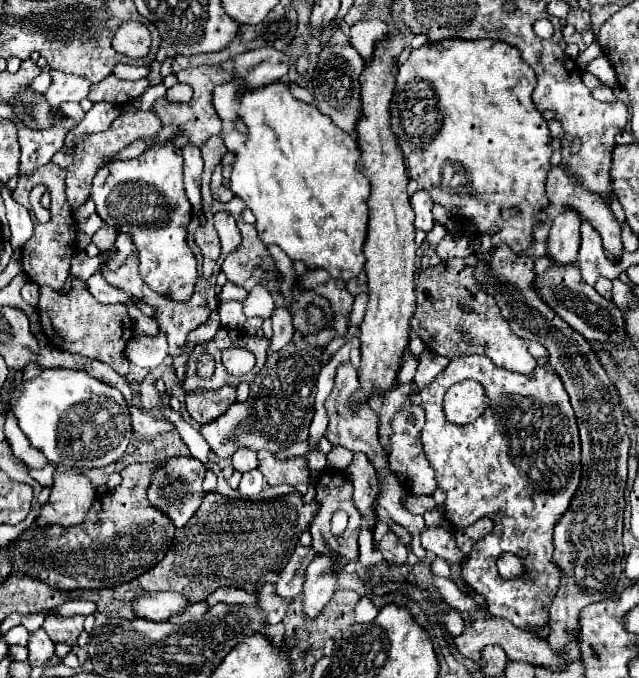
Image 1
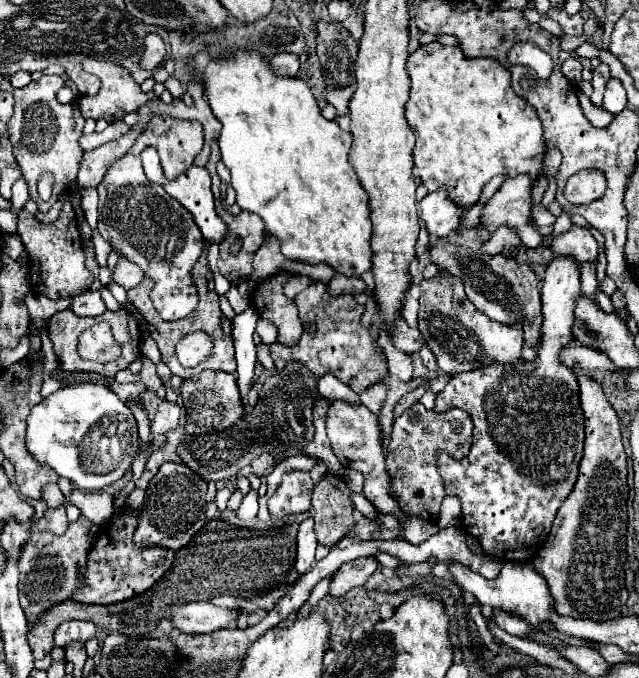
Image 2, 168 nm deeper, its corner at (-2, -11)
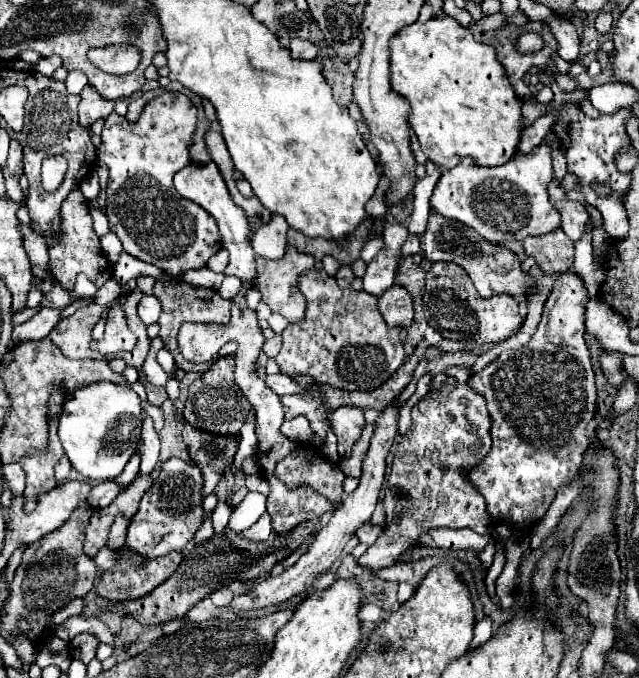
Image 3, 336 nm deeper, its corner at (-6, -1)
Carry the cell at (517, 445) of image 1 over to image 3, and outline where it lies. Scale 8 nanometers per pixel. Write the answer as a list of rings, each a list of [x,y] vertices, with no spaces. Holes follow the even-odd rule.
[[[574,272],[558,274],[550,292],[540,326],[524,350],[506,350],[490,366],[474,372],[468,380],[488,404],[492,418],[492,450],[478,470],[470,470],[468,478],[484,496],[490,516],[496,522],[510,522],[514,528],[532,528],[552,504],[556,490],[568,484],[580,468],[584,452],[590,446],[588,424],[596,416],[596,386],[590,364],[590,352],[584,342],[584,310],[588,292]]]

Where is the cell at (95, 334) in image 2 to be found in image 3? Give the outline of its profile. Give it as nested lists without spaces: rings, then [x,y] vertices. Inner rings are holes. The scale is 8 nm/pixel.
[[[118,302],[108,314],[104,340],[96,342],[96,350],[102,354],[110,354],[110,352],[120,352],[120,350],[132,350],[134,346],[136,346],[136,336],[130,332],[122,304]]]

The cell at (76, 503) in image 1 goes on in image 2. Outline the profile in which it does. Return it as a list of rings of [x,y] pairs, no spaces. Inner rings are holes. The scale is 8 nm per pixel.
[[[80,516],[76,522],[68,526],[68,530],[60,536],[52,532],[36,532],[32,538],[24,544],[18,566],[20,566],[20,604],[26,612],[26,618],[30,624],[38,620],[38,616],[68,598],[72,598],[74,588],[80,584],[78,568],[86,562],[86,552],[90,550],[90,520]]]

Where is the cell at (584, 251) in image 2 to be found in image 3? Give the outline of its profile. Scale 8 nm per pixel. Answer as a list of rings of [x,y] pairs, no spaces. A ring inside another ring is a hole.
[[[552,180],[548,184],[548,192],[550,192],[550,202],[554,204],[554,208],[558,210],[558,214],[562,216],[562,228],[564,228],[564,232],[572,240],[578,240],[584,234],[586,222],[588,222],[586,206],[582,202],[568,200],[566,192],[560,186],[560,180]]]

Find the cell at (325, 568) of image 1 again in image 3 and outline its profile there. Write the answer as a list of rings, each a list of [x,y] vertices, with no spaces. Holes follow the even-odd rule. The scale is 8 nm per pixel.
[[[442,384],[412,408],[412,426],[396,446],[384,496],[384,534],[358,560],[362,566],[380,570],[396,564],[432,528],[470,528],[476,534],[490,534],[494,530],[482,494],[466,476],[490,452],[490,426],[486,400],[468,384]]]

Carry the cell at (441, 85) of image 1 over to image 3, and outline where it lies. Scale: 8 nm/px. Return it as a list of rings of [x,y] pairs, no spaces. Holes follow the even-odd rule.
[[[434,16],[424,24],[414,22],[402,28],[390,40],[390,84],[394,92],[410,102],[410,128],[418,136],[426,156],[438,164],[440,170],[450,170],[464,156],[472,156],[482,166],[500,166],[516,152],[522,134],[522,106],[516,92],[500,62],[496,62],[494,48],[476,40],[456,18]]]

